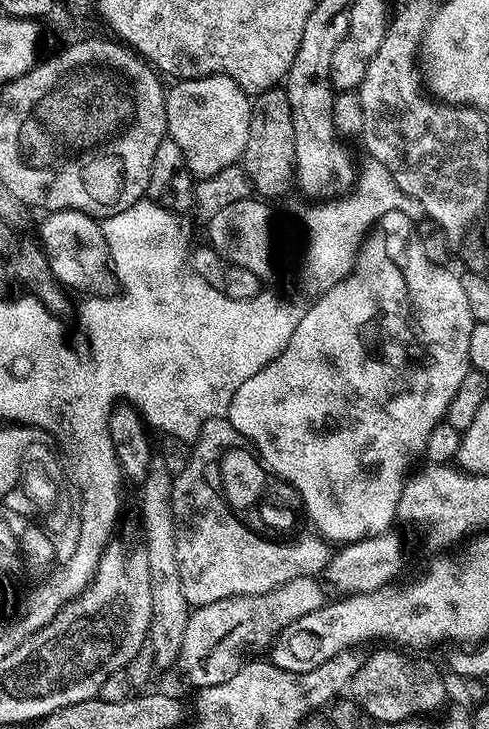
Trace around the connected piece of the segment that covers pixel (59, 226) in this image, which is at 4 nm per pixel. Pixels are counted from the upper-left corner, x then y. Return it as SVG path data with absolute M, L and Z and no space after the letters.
M58 211L49 213L42 224L40 242L46 252L52 272L58 281L69 291L82 294L86 298L113 295L116 279L111 268L111 245L106 242L103 225L93 216L82 211Z

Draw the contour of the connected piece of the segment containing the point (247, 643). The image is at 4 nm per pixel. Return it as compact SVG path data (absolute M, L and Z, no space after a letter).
M303 576L261 596L231 596L201 608L193 607L188 614L178 661L178 668L188 675L193 689L230 682L230 678L238 674L243 664L271 649L282 629L321 608L326 602L326 596L325 585L320 585L320 582L315 576Z

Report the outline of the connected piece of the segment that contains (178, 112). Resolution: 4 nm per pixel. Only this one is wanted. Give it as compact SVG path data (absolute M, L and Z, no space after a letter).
M226 75L176 80L173 85L167 89L164 98L168 136L182 146L182 154L193 177L213 176L218 170L233 167L247 152L253 135L249 93Z

